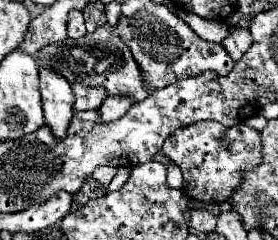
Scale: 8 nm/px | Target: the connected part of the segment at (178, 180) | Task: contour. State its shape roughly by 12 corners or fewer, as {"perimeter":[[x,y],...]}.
{"perimeter":[[162,153],[154,159],[168,167],[168,187],[182,189],[182,171]]}

